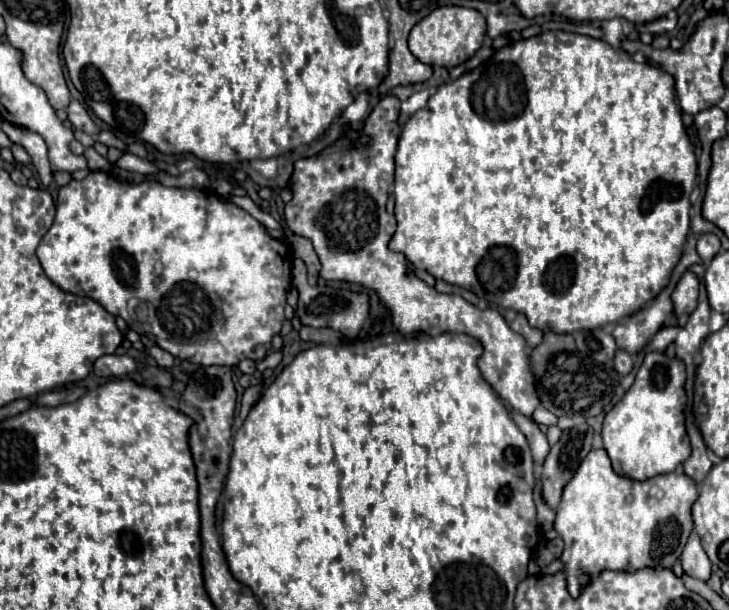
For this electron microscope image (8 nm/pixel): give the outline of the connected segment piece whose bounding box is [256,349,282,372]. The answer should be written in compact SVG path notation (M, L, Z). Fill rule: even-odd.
M282 349L279 352L272 352L256 365L257 371L263 372L266 369L276 368L282 360Z

